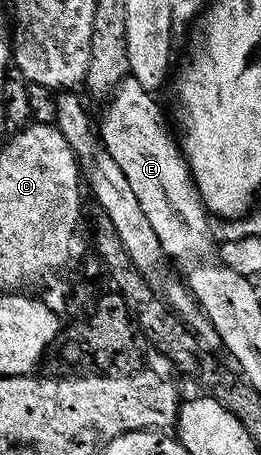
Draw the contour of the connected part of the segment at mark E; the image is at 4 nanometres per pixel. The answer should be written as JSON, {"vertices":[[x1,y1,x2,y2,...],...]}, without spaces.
{"vertices":[[125,77,110,94,107,106,102,110,102,123,97,123,96,130,112,160,120,164,120,172,124,172,132,192,136,192,136,200,140,200,140,208,144,208,144,216,148,216,148,224,152,224,152,232,156,232,160,240,163,255,169,259,175,258,182,266,190,266,197,258,215,253,216,239,210,231,212,218,194,186,194,179,190,177,190,167,182,157,179,143,170,139,170,134,162,123,162,110,154,97,151,91,142,87,140,80]]}

